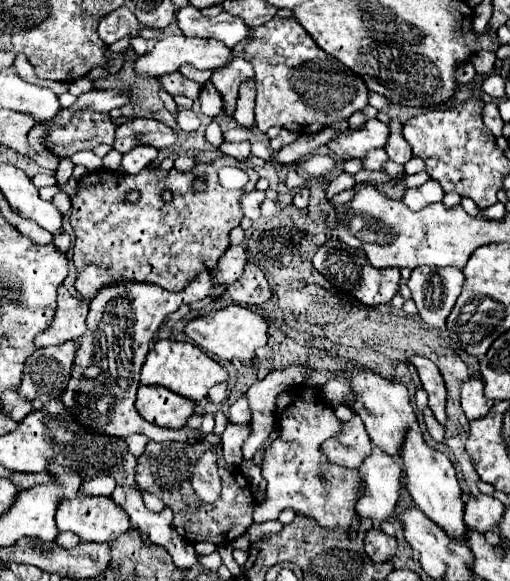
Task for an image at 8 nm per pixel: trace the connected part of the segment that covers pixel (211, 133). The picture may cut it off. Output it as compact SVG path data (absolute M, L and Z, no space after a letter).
M215 120L207 126L205 136L207 136L207 140L209 140L213 146L219 146L219 144L223 142L223 132L221 132L221 126L219 126Z

